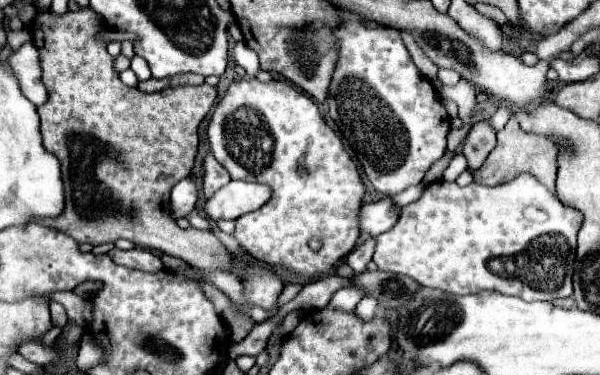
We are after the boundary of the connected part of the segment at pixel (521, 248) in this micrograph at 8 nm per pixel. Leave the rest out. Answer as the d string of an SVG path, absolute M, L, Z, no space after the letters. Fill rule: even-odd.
M520 174L512 182L506 182L506 184L500 184L500 186L494 186L494 188L482 186L482 184L476 184L476 182L460 188L456 182L438 180L438 182L432 182L432 184L426 186L426 192L422 194L422 198L418 202L412 202L406 208L402 208L402 218L398 220L398 224L394 228L390 228L388 232L378 236L378 244L376 244L376 252L374 252L372 260L384 272L394 272L394 274L410 276L410 278L414 278L422 286L440 288L440 290L444 290L448 294L478 294L482 290L496 290L496 292L502 292L506 296L518 296L518 298L522 298L526 302L566 298L566 296L572 294L572 266L574 266L574 258L576 258L576 234L580 230L580 224L582 224L582 214L578 214L578 210L570 210L568 206L562 206L558 196L550 194L546 190L546 186L542 186L530 174ZM546 234L548 234L548 248L546 248L546 240L544 240L544 248L542 248L542 244L540 244L542 240L538 240L538 237L541 235L546 236Z

